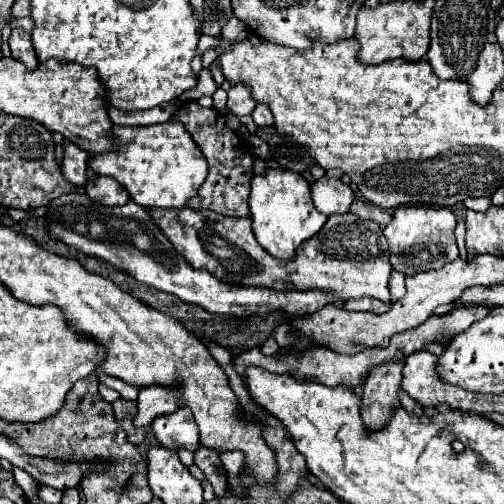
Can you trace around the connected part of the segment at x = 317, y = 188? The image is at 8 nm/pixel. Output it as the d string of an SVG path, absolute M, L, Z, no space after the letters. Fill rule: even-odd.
M321 177L311 185L311 199L313 205L325 215L349 213L349 207L353 203L353 191L341 179Z

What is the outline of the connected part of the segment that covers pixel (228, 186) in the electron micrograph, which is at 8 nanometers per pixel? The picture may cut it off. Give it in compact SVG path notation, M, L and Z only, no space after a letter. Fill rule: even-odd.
M195 101L185 103L181 107L181 121L209 163L207 181L201 185L199 193L187 205L193 209L201 209L201 211L209 209L219 215L227 215L227 217L235 217L235 219L247 217L249 215L249 207L247 207L249 181L251 181L253 163L255 163L255 157L251 155L249 147L239 139L239 135L233 129L227 127L227 119L223 113L219 113L215 109L205 109ZM197 129L207 129L207 133L199 135Z

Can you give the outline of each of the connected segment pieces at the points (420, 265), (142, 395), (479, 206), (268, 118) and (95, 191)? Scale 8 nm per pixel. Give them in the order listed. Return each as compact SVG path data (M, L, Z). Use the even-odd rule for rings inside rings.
M399 207L393 213L391 223L383 229L383 235L389 243L389 263L395 271L403 273L405 277L441 269L445 263L459 257L457 243L455 243L455 215L449 209L439 207Z
M143 387L137 397L137 415L133 419L135 429L149 427L155 417L169 415L177 407L177 393L165 391L163 387Z
M468 197L464 201L464 205L467 209L471 209L476 212L485 212L491 206L491 201L488 197Z
M259 103L255 107L255 111L251 113L251 117L253 117L253 121L255 121L257 127L271 127L275 123L273 121L273 113L271 113L271 109L265 103Z
M95 177L85 183L85 193L95 201L95 203L105 203L105 205L125 205L129 201L129 193L113 179L113 177Z

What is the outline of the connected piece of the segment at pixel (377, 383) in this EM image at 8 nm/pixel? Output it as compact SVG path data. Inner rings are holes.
M397 355L395 359L375 367L363 387L361 401L361 417L369 431L379 431L387 425L395 407L399 407L399 383L401 369L405 363L405 355Z

